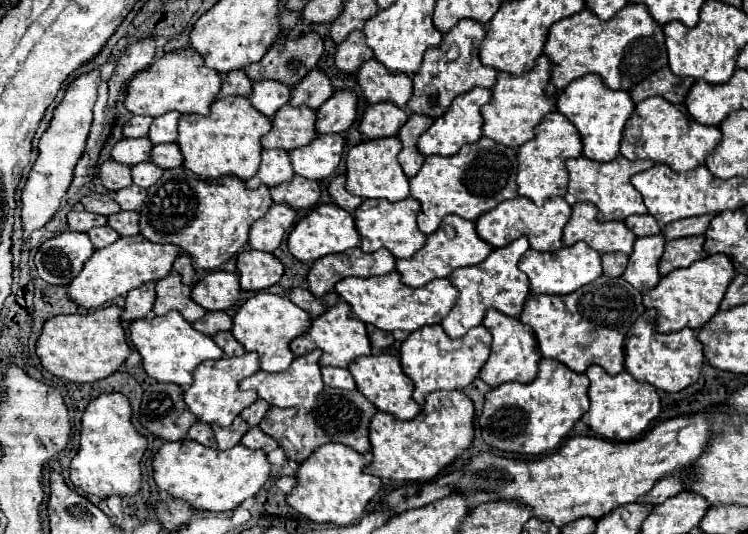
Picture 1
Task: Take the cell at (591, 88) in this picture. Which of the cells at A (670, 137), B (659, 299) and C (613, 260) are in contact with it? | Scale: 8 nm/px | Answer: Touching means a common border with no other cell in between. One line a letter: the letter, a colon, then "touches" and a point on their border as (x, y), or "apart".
A: touches (623, 128)
B: apart
C: apart

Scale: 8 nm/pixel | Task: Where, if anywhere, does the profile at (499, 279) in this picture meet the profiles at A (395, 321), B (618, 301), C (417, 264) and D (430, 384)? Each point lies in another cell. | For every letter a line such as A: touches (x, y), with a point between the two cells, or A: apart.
A: touches (455, 302)
B: touches (523, 305)
C: touches (471, 265)
D: touches (457, 337)

